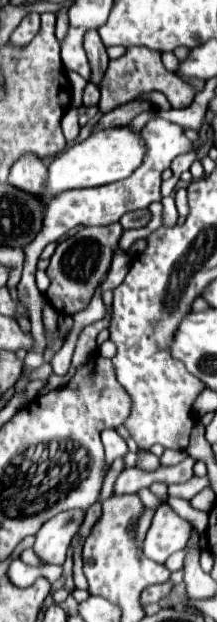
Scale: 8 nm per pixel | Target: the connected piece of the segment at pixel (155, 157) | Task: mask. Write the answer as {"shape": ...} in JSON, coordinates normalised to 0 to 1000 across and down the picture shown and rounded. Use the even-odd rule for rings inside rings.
{"shape":[[[733,188],[696,191],[659,204],[650,214],[659,214],[659,223],[677,230],[677,249],[668,249],[659,265],[613,281],[594,281],[567,291],[530,291],[512,297],[438,301],[438,307],[318,304],[318,307],[263,310],[253,317],[235,317],[235,323],[217,330],[226,336],[207,336],[198,365],[189,365],[180,378],[152,384],[152,391],[106,397],[115,423],[106,423],[106,442],[97,442],[97,455],[78,461],[78,471],[88,471],[88,484],[106,487],[106,494],[115,494],[124,506],[134,506],[143,539],[161,545],[161,558],[152,558],[152,564],[124,568],[124,577],[115,577],[124,593],[161,593],[161,590],[180,590],[198,584],[198,564],[207,564],[207,555],[217,555],[207,529],[198,529],[198,516],[189,516],[207,477],[198,477],[198,471],[161,458],[161,426],[180,420],[180,410],[189,410],[198,397],[217,391],[235,391],[235,387],[272,387],[290,381],[290,375],[309,375],[336,365],[364,365],[364,362],[392,362],[392,365],[419,365],[419,362],[512,362],[512,359],[539,359],[558,352],[558,346],[576,346],[594,339],[668,336],[705,323],[742,323],[742,278],[788,265],[788,259],[816,249],[862,246],[880,240],[880,227],[843,217],[843,207],[825,201],[806,201],[806,198],[733,191]],[[217,339],[226,339],[226,346],[217,346]]]}

